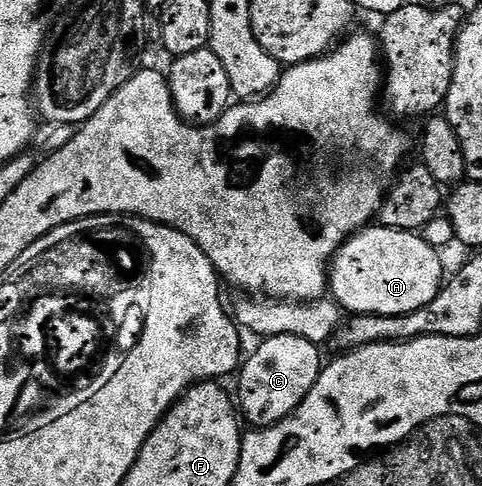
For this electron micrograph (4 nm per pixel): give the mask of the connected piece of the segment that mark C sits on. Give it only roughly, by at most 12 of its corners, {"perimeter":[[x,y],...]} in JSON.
{"perimeter":[[261,338],[239,368],[253,428],[290,417],[314,389],[321,348]]}

